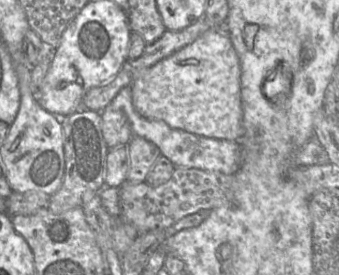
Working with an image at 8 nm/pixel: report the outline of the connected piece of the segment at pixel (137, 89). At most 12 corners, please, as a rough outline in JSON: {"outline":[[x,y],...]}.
{"outline":[[226,23],[129,86],[141,116],[202,137],[244,134]]}

